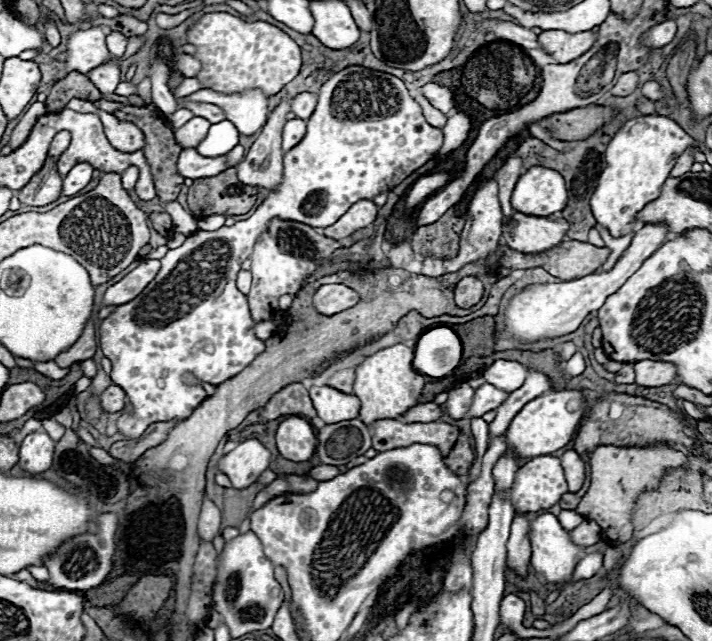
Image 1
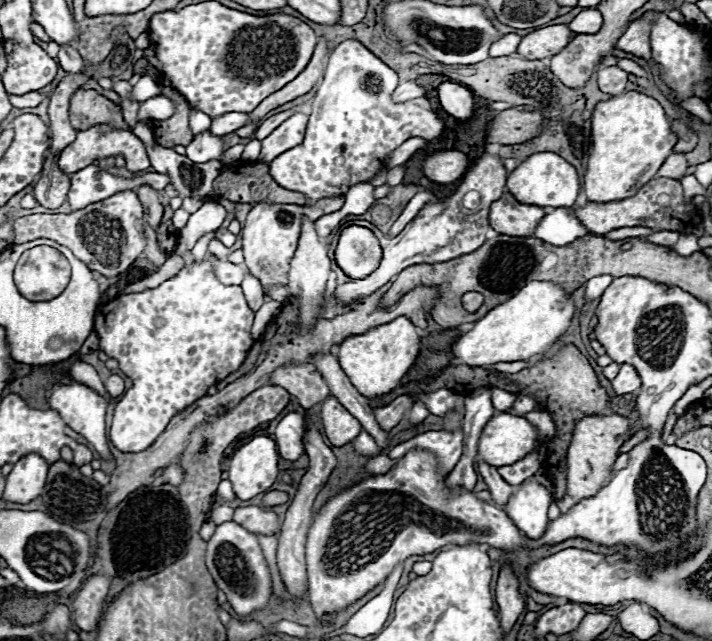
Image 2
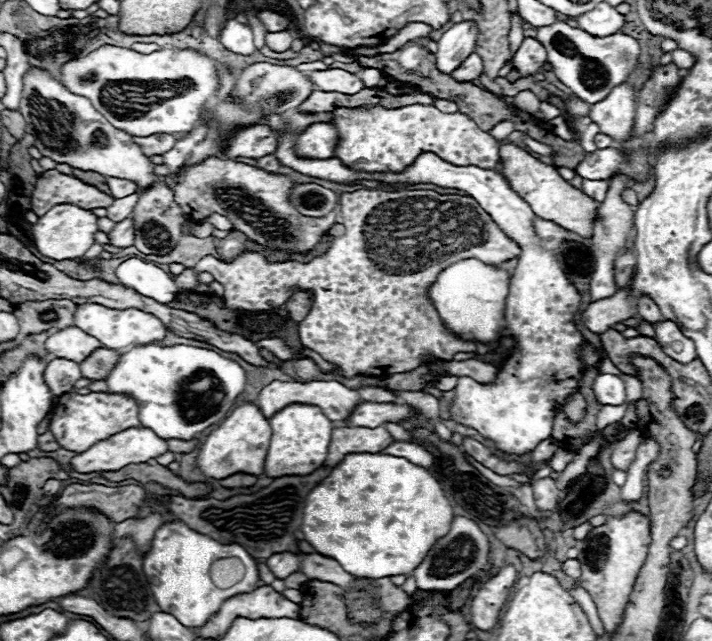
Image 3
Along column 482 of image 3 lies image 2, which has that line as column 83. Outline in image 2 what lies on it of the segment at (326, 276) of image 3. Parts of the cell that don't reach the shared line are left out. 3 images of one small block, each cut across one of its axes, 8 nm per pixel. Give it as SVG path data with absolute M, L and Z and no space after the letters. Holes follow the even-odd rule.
M118 192L72 214L32 214L16 218L14 234L14 242L18 244L36 238L48 238L62 246L68 246L74 256L78 256L78 260L88 264L90 270L96 270L108 278L128 270L128 266L140 256L146 246L142 206L136 192Z

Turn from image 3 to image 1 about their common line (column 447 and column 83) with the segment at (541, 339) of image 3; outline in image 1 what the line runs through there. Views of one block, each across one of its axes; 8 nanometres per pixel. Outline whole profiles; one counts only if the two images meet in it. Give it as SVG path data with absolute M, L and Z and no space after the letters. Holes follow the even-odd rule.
M86 162L76 164L66 176L64 176L64 186L62 186L62 194L64 196L74 196L76 192L80 192L90 180L92 180L92 172L94 168Z

